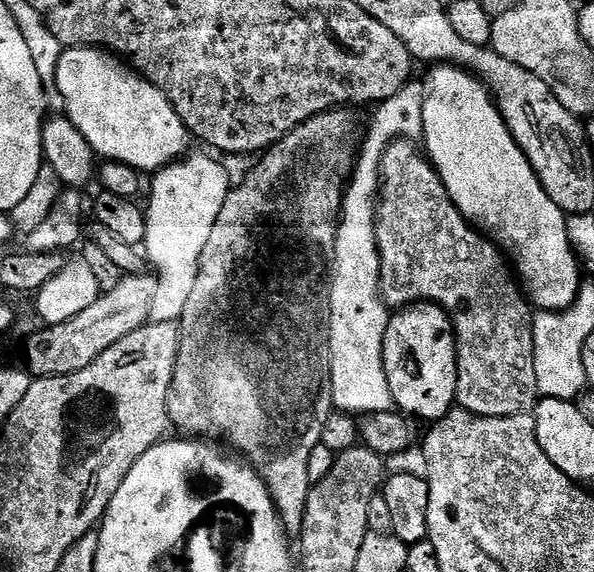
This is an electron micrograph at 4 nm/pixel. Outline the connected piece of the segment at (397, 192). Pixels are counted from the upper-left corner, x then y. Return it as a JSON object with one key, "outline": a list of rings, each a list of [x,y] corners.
{"outline":[[[399,139],[394,141],[384,151],[382,160],[382,179],[380,192],[376,202],[376,220],[374,222],[374,234],[378,240],[378,258],[382,264],[382,298],[390,307],[409,307],[419,303],[438,305],[449,313],[454,321],[454,334],[458,344],[458,382],[456,383],[456,401],[461,408],[475,413],[481,417],[511,417],[521,413],[533,414],[534,406],[540,400],[536,365],[533,363],[533,323],[532,306],[524,296],[511,266],[501,249],[490,240],[489,237],[478,232],[470,222],[465,221],[460,211],[452,203],[444,183],[438,178],[438,170],[430,164],[424,156],[423,150],[418,149],[413,140]]]}

